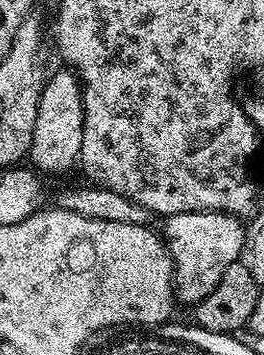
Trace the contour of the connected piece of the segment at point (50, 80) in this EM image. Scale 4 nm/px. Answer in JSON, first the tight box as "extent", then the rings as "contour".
{"extent":[28,69,85,175],"contour":[[[64,69],[55,71],[53,75],[50,73],[44,79],[41,99],[38,102],[38,115],[35,118],[28,161],[32,169],[42,175],[65,174],[72,166],[78,165],[81,156],[85,95],[81,89],[81,79],[72,69]]]}

